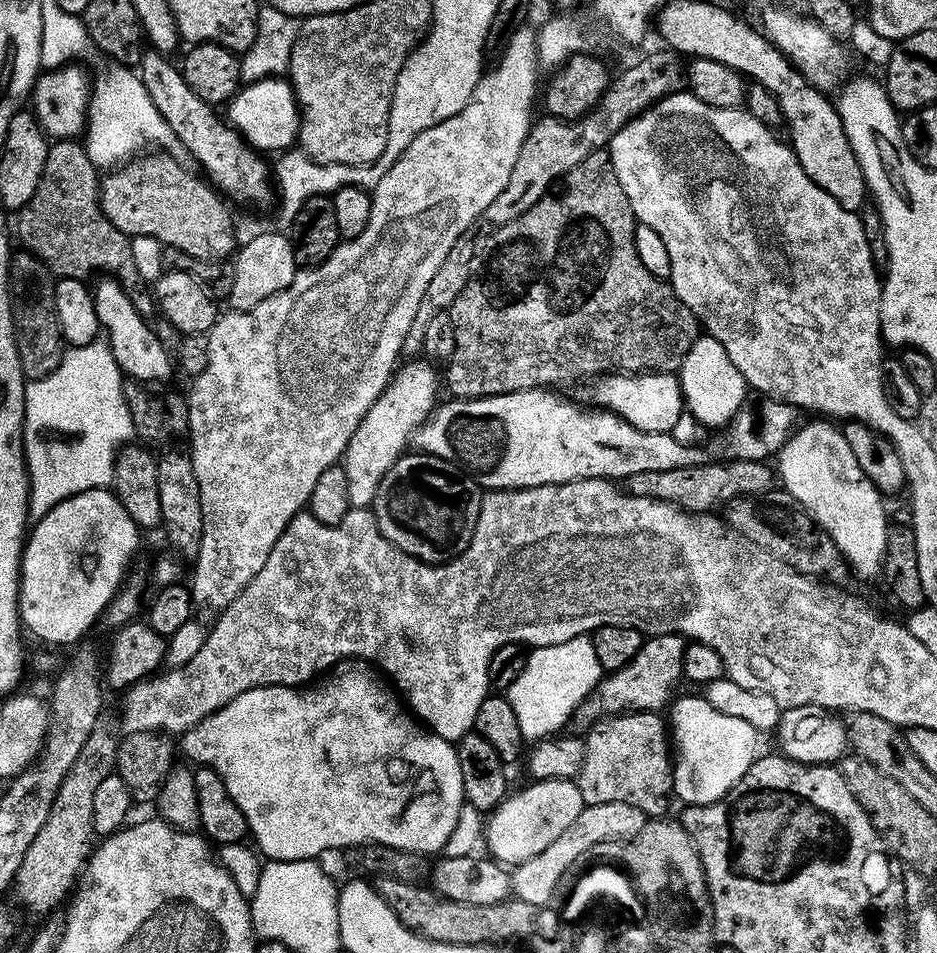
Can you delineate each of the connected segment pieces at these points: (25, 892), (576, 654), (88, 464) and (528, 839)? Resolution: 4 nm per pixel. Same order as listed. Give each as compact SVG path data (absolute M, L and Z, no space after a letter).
M98 726L92 731L90 738L86 738L86 746L82 746L82 750L78 750L78 758L74 758L74 766L70 766L70 770L54 798L52 809L42 830L38 830L38 838L34 838L34 842L30 842L30 850L26 850L26 858L22 858L22 866L18 866L16 871L14 893L16 892L17 898L20 899L19 907L21 909L29 908L34 915L44 918L51 913L48 912L51 908L58 907L60 903L63 905L69 899L70 893L73 891L72 886L75 882L77 885L78 877L85 869L89 857L94 851L94 794L97 792L99 784L116 771L117 743L118 736L104 726Z
M587 635L575 636L570 638L570 642L554 646L532 648L526 670L522 670L522 674L518 674L518 678L514 678L514 682L506 689L510 706L514 706L514 714L518 718L518 726L522 726L525 741L535 742L555 737L563 729L560 727L571 721L578 705L592 693L601 675L598 654L594 654L594 646Z
M93 342L81 348L69 347L60 359L60 365L50 375L41 380L33 380L24 389L24 461L28 467L28 514L29 517L45 516L50 509L58 506L66 498L74 494L82 494L86 490L108 488L112 483L112 475L116 469L116 453L133 439L132 419L127 402L124 401L125 381L122 379L120 367L114 362L114 354L107 343Z
M537 780L529 785L521 792L513 791L486 820L486 848L488 844L491 859L505 866L515 866L534 858L534 854L542 854L586 806L572 780Z

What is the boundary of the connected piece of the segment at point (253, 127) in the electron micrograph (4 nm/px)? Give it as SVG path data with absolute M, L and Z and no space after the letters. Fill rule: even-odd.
M271 78L244 84L227 105L226 116L232 127L261 153L280 154L297 143L300 110L296 107L296 95L287 79Z

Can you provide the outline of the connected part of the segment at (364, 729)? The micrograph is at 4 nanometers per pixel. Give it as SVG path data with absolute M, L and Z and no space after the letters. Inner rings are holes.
M345 658L323 678L307 686L268 684L265 688L246 690L238 694L234 702L226 702L226 706L198 722L198 726L194 726L189 732L183 733L183 755L185 752L193 760L193 765L213 768L222 782L226 782L230 798L234 798L234 802L238 802L238 810L246 814L251 839L256 839L255 847L261 853L264 851L268 860L310 860L320 858L323 852L328 852L331 848L343 850L356 844L385 844L421 854L439 853L446 846L446 838L450 838L454 822L458 822L458 810L466 802L462 790L462 770L458 770L458 754L453 741L444 740L438 733L417 723L406 711L397 693L383 679L376 680L375 675L377 673L365 661Z

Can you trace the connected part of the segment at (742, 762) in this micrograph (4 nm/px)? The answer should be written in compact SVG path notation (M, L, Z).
M700 694L673 699L671 708L670 740L676 755L672 769L675 799L680 799L679 803L684 806L720 800L756 760L756 728L750 726L750 722L742 722L742 718L730 718L730 714L714 710L714 706L710 706L710 702L706 702Z

